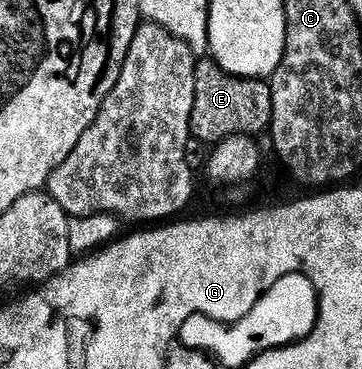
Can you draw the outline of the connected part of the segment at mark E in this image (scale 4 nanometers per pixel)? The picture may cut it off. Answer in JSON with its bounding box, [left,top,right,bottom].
[192,57,272,145]

